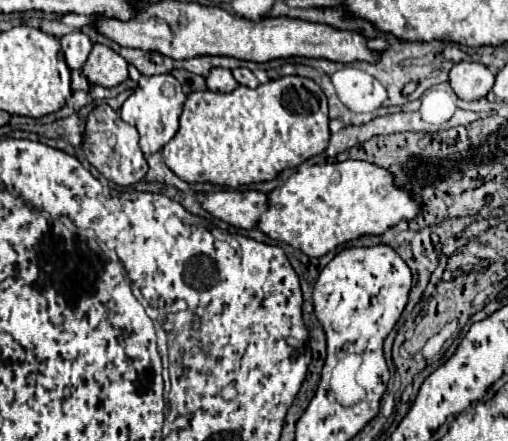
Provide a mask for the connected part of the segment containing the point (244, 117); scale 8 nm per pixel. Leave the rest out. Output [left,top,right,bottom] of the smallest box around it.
[161,77,329,187]

